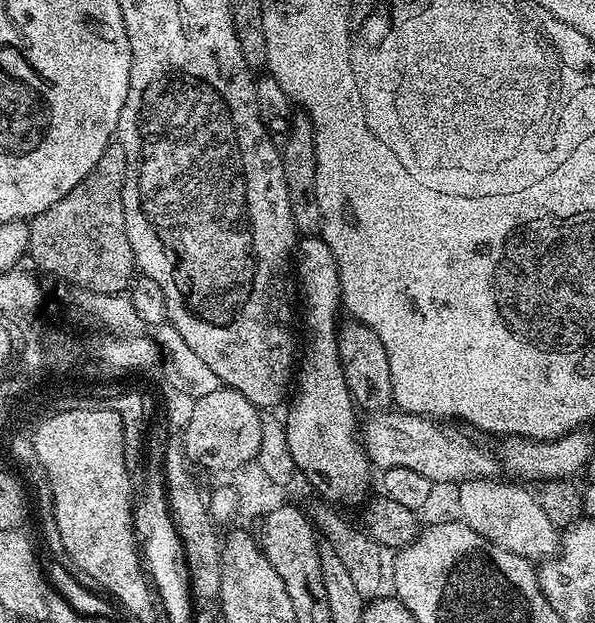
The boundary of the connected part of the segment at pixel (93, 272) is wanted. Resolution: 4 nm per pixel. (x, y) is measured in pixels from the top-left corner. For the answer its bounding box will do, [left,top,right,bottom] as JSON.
[27,143,137,294]

